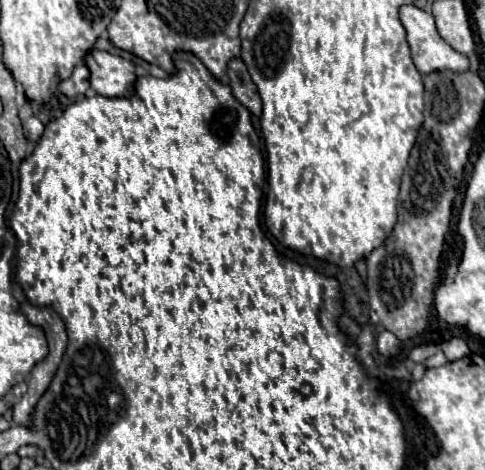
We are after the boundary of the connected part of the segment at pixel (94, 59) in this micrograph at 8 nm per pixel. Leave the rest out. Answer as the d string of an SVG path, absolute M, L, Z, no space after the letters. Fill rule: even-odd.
M93 51L87 57L91 71L91 87L103 97L133 95L133 83L137 79L135 65L129 59L111 55L107 51Z

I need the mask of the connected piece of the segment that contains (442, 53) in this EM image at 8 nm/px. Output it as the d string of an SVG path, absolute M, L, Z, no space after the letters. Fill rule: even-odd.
M401 5L399 19L407 31L407 43L411 47L411 57L419 73L431 73L437 69L469 69L469 59L451 49L439 37L435 21L429 13L415 5Z

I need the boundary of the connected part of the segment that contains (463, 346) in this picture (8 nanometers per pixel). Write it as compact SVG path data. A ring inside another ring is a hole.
M453 337L453 339L443 343L443 353L449 361L457 361L457 359L469 355L469 347L461 337Z

